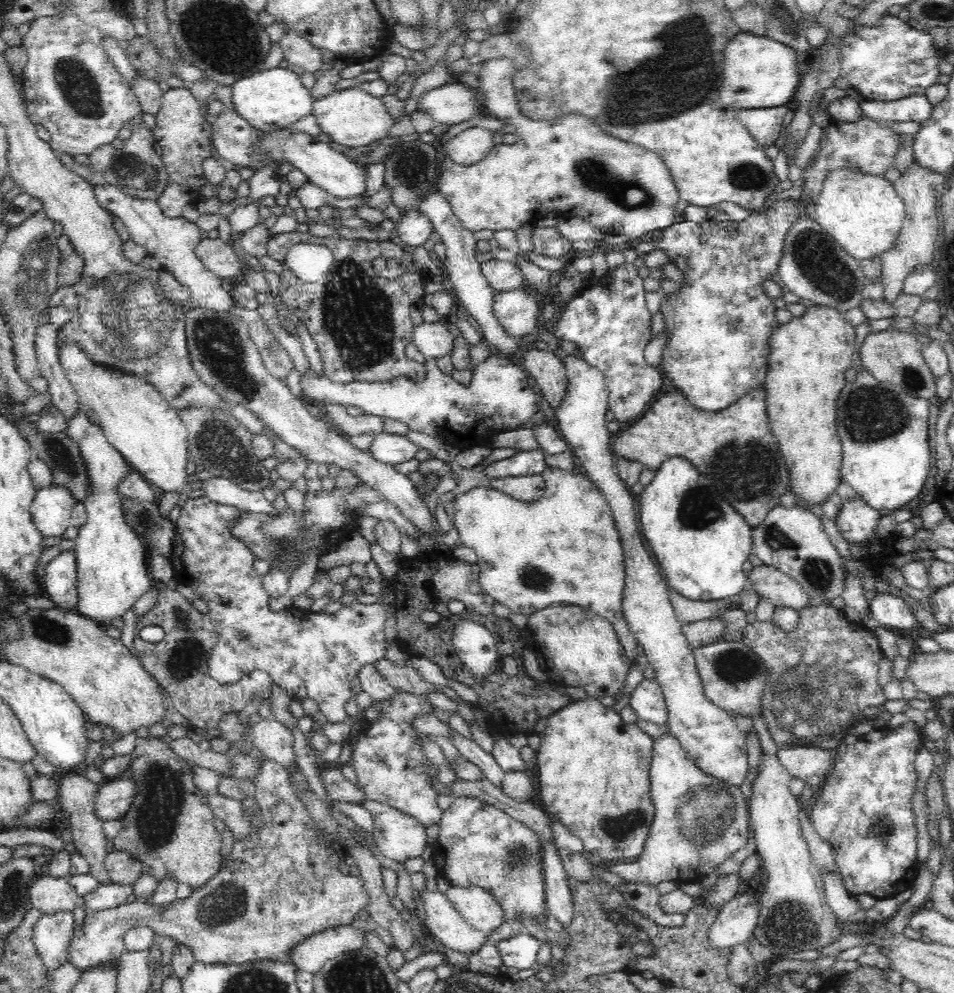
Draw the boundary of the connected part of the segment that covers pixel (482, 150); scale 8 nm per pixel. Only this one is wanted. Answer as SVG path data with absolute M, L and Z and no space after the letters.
M470 127L450 140L444 150L450 160L462 166L470 166L488 156L494 147L493 135L494 131L485 127Z

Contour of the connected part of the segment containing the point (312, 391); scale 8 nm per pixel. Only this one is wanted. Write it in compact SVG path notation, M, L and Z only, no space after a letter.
M450 319L446 321L446 327L454 334L454 350L451 352L450 361L453 369L470 370L470 378L466 382L458 382L458 378L444 375L435 359L427 359L424 363L425 372L421 377L410 377L408 375L396 375L386 382L349 382L338 384L331 381L326 375L308 371L301 376L301 396L312 403L322 405L326 402L341 404L342 406L356 406L364 415L374 415L384 420L394 420L406 425L408 430L414 430L414 434L426 434L426 438L434 438L438 446L450 446L450 450L474 450L474 446L486 446L494 448L494 437L498 433L509 432L509 430L520 430L526 426L526 422L542 409L544 400L534 378L523 368L523 361L519 357L509 357L509 354L486 354L486 358L474 358L474 345L466 342L466 337L454 326Z

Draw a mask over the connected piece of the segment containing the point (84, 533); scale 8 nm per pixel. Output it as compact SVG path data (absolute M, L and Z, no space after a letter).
M78 409L67 422L63 435L68 435L76 444L83 458L88 475L88 498L83 504L87 511L86 524L79 529L74 548L77 561L77 587L80 602L75 611L90 621L108 624L122 616L134 598L142 596L153 582L148 572L147 545L126 523L122 511L122 496L119 483L133 468L123 460L122 454L108 442L102 427L92 423L86 410Z

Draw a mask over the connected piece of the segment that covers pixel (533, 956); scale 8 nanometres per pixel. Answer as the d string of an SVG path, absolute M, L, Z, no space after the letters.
M527 932L497 941L496 946L503 964L508 968L517 968L519 976L529 974L538 968L537 957L539 956L541 942Z

